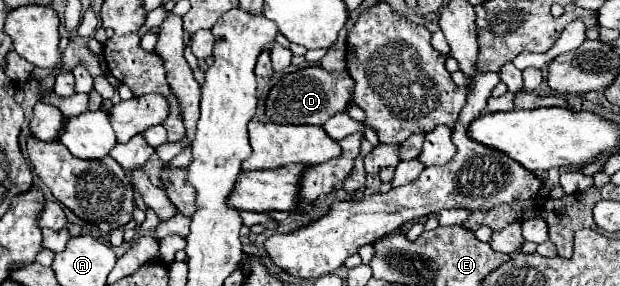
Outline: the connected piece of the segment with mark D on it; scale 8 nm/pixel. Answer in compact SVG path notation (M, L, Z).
M307 67L281 77L267 95L265 115L279 125L323 125L335 113L345 111L353 95L353 79L347 71L329 73L323 67Z

